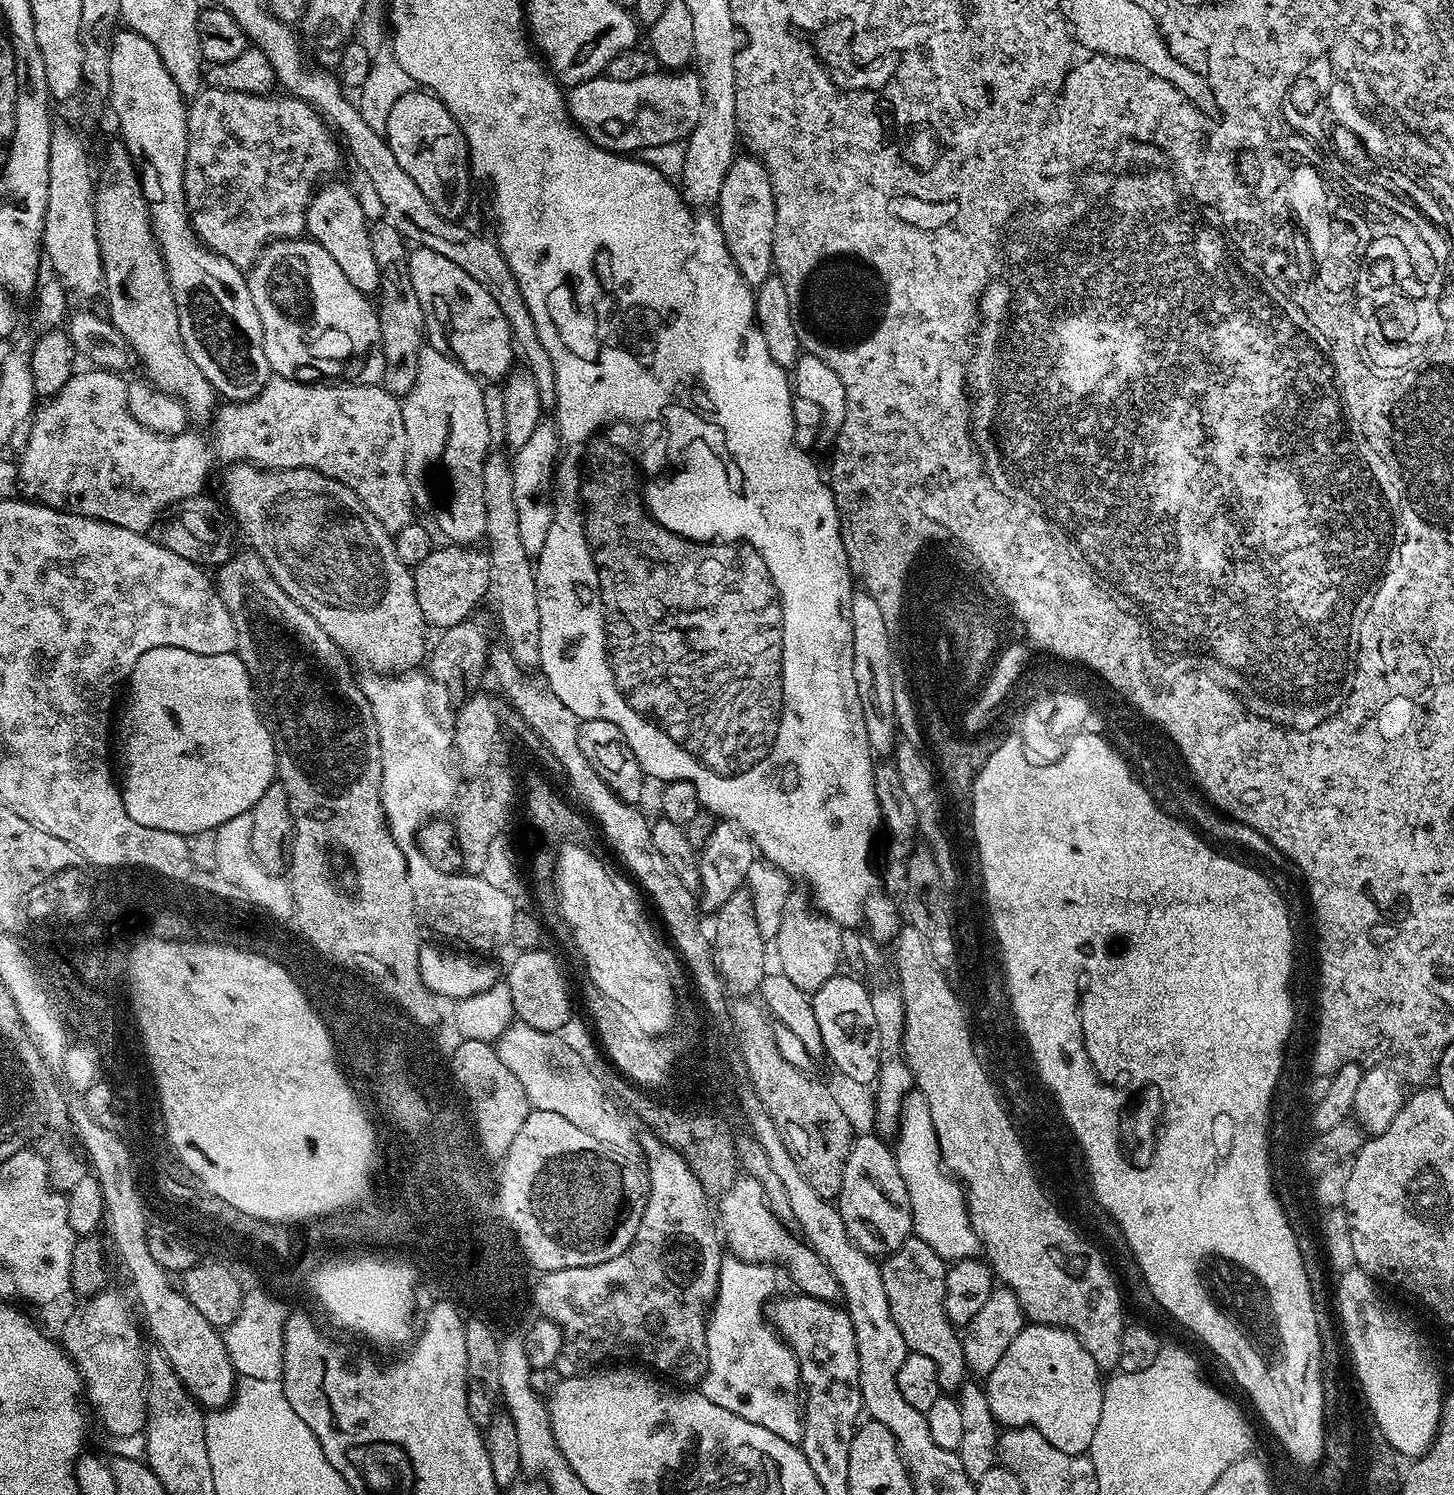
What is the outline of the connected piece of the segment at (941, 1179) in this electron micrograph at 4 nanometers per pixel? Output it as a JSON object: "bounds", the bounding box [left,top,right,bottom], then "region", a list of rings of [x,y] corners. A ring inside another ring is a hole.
{"bounds":[894,1090,980,1262],"region":[[[912,1090],[903,1100],[899,1131],[894,1136],[894,1142],[898,1170],[902,1174],[902,1182],[906,1182],[910,1206],[916,1204],[916,1208],[920,1208],[920,1204],[924,1204],[924,1208],[928,1208],[928,1220],[924,1220],[924,1237],[920,1240],[926,1242],[926,1246],[930,1246],[946,1262],[976,1256],[980,1250],[980,1240],[974,1230],[964,1232],[968,1240],[964,1240],[964,1236],[952,1236],[952,1232],[944,1232],[944,1236],[948,1236],[948,1244],[932,1244],[932,1240],[936,1240],[936,1228],[968,1228],[972,1223],[968,1217],[963,1187],[945,1168],[940,1158],[934,1122],[930,1118],[930,1106],[926,1106],[926,1098],[919,1090]],[[916,1196],[920,1196],[920,1200],[916,1200]],[[924,1196],[928,1196],[928,1200],[924,1200]],[[928,1228],[932,1228],[932,1236],[928,1236]]]}

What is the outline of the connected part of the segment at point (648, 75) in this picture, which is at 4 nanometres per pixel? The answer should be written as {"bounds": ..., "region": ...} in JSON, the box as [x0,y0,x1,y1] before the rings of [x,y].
{"bounds":[566,70,702,154],"region":[[[649,70],[638,78],[630,78],[630,82],[610,80],[607,75],[601,74],[594,80],[575,85],[567,93],[566,103],[576,127],[599,148],[621,154],[636,154],[650,146],[662,146],[675,140],[687,141],[694,126],[698,126],[698,114],[702,114],[702,82],[696,70]]]}

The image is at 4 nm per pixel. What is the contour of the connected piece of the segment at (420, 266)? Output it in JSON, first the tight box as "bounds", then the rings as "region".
{"bounds":[408,246,514,381],"region":[[[416,246],[409,251],[408,273],[410,282],[414,282],[414,294],[418,294],[418,302],[431,319],[433,316],[440,323],[440,328],[448,339],[447,351],[459,360],[461,366],[473,376],[483,378],[485,381],[486,379],[499,381],[508,376],[513,367],[512,352],[514,356],[512,330],[508,327],[508,319],[502,314],[502,310],[498,310],[496,299],[477,280],[470,278],[470,274],[462,270],[462,266],[454,266],[450,258],[442,258],[442,254],[434,254],[434,250],[429,248]]]}

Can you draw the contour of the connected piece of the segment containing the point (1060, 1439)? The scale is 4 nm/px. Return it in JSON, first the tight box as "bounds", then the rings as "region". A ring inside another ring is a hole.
{"bounds":[986,1323,1102,1456],"region":[[[1029,1323],[1020,1331],[1018,1338],[1010,1342],[998,1366],[994,1366],[992,1373],[986,1377],[986,1391],[997,1425],[1038,1430],[1046,1442],[1058,1446],[1058,1450],[1066,1454],[1083,1456],[1091,1449],[1094,1430],[1098,1430],[1098,1418],[1102,1418],[1102,1372],[1074,1333],[1052,1324]]]}

